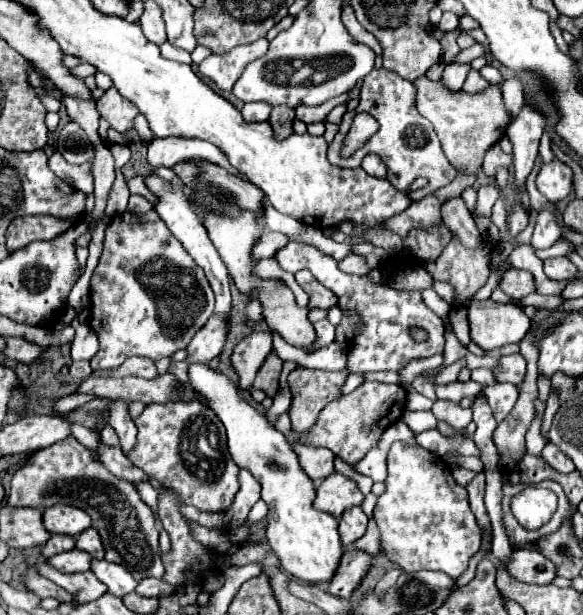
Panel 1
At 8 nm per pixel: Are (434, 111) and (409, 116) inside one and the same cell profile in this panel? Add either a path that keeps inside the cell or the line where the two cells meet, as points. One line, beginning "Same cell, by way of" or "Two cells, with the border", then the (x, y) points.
Two cells, with the border (414, 82), (417, 89), (417, 109), (425, 119), (428, 119), (433, 124), (447, 159), (458, 172)

